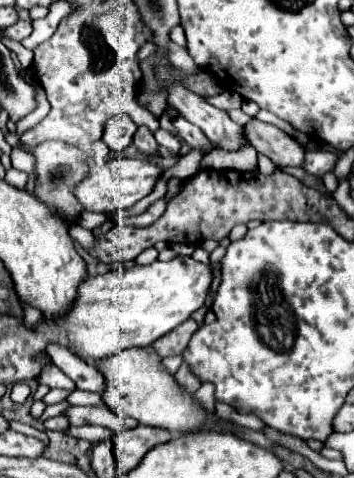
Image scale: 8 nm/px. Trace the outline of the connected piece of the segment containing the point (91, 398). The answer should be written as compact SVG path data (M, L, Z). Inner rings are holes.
M74 389L66 401L70 405L104 405L102 399L100 399L100 393L92 393L92 391L80 391L80 389Z

